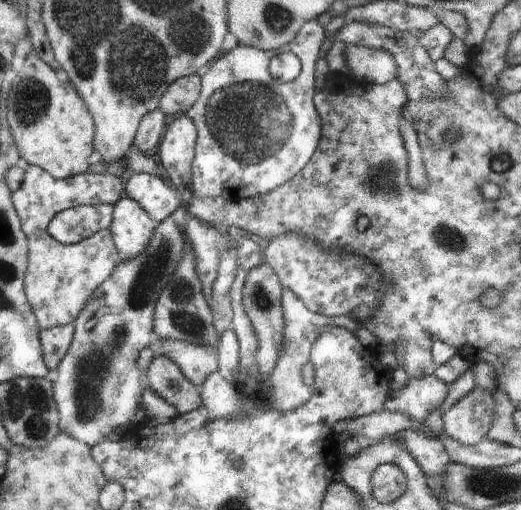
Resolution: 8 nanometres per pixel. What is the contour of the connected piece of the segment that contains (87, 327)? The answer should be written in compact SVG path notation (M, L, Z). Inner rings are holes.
M169 216L160 224L157 224L152 240L148 243L148 247L146 247L145 251L142 251L142 254L140 255L136 255L136 259L128 259L128 263L121 262L120 265L114 269L114 273L112 273L110 277L108 277L108 279L106 279L106 281L104 281L104 283L92 293L92 296L88 299L88 303L86 303L84 309L80 311L80 315L78 315L75 324L70 323L69 325L52 327L40 331L42 356L45 365L49 371L54 371L54 369L56 369L56 373L58 373L58 378L52 385L52 393L58 409L58 427L59 430L68 433L68 435L70 435L77 443L92 448L93 446L108 440L108 437L114 435L116 429L120 429L122 425L130 425L132 419L141 407L142 395L146 386L150 387L152 391L156 391L156 393L167 402L169 407L173 407L175 411L178 411L178 414L192 412L202 404L199 388L196 387L196 385L192 385L192 383L190 383L190 381L182 374L178 365L176 365L174 361L168 359L168 357L153 357L150 367L146 369L146 373L142 373L138 366L140 352L151 345L153 338L184 341L184 343L194 343L194 345L212 345L214 349L217 349L221 334L218 333L218 329L214 326L213 316L207 303L207 297L201 290L199 274L196 273L196 265L194 265L194 263L196 263L194 253L192 253L192 250L189 247L188 251L186 251L186 247L188 247L188 243L185 241L184 233L180 231L179 227L176 227L176 222L171 216Z

